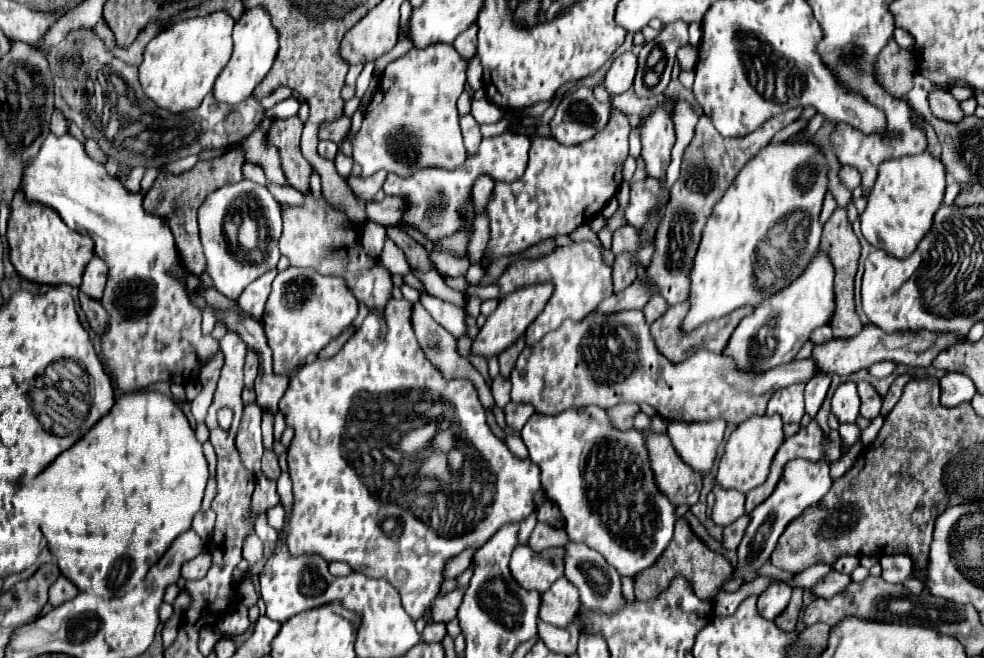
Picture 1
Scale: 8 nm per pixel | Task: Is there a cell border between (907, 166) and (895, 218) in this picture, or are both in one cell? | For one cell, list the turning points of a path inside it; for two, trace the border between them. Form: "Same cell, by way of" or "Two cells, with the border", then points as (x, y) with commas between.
Same cell, by way of (904, 192), (900, 205), (898, 216)

